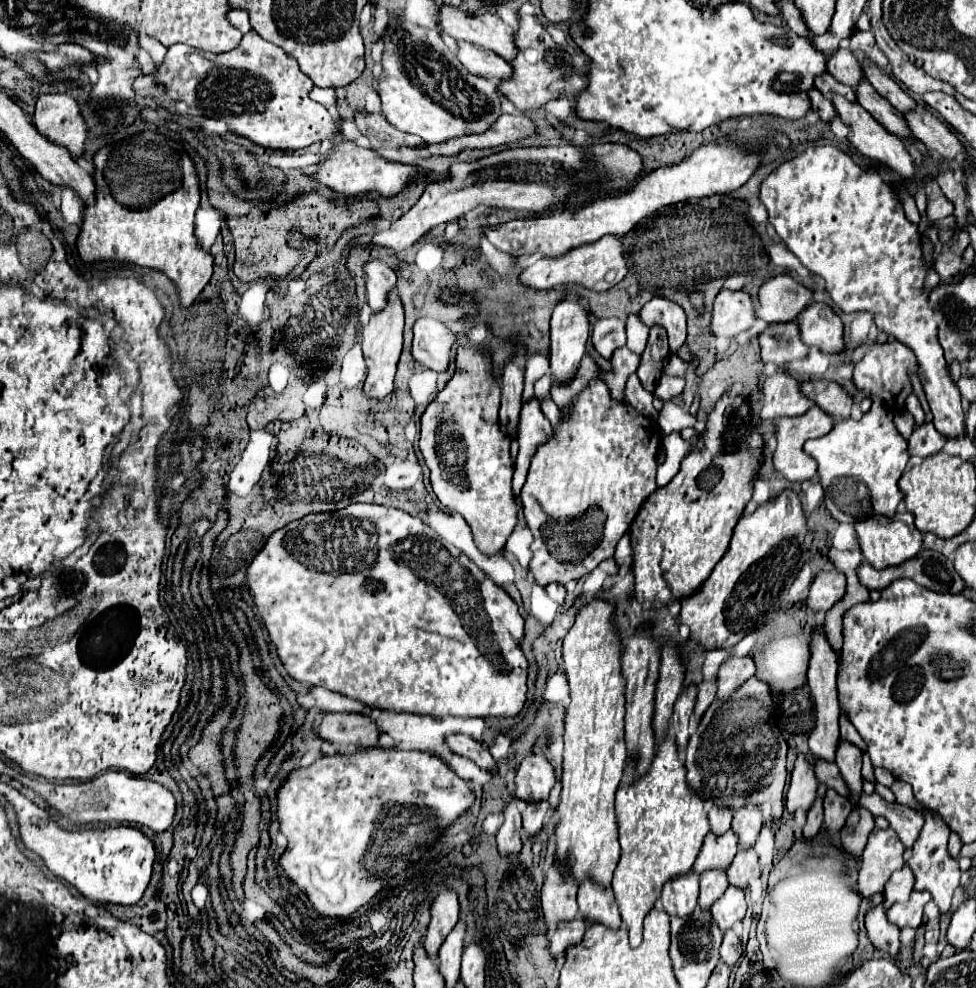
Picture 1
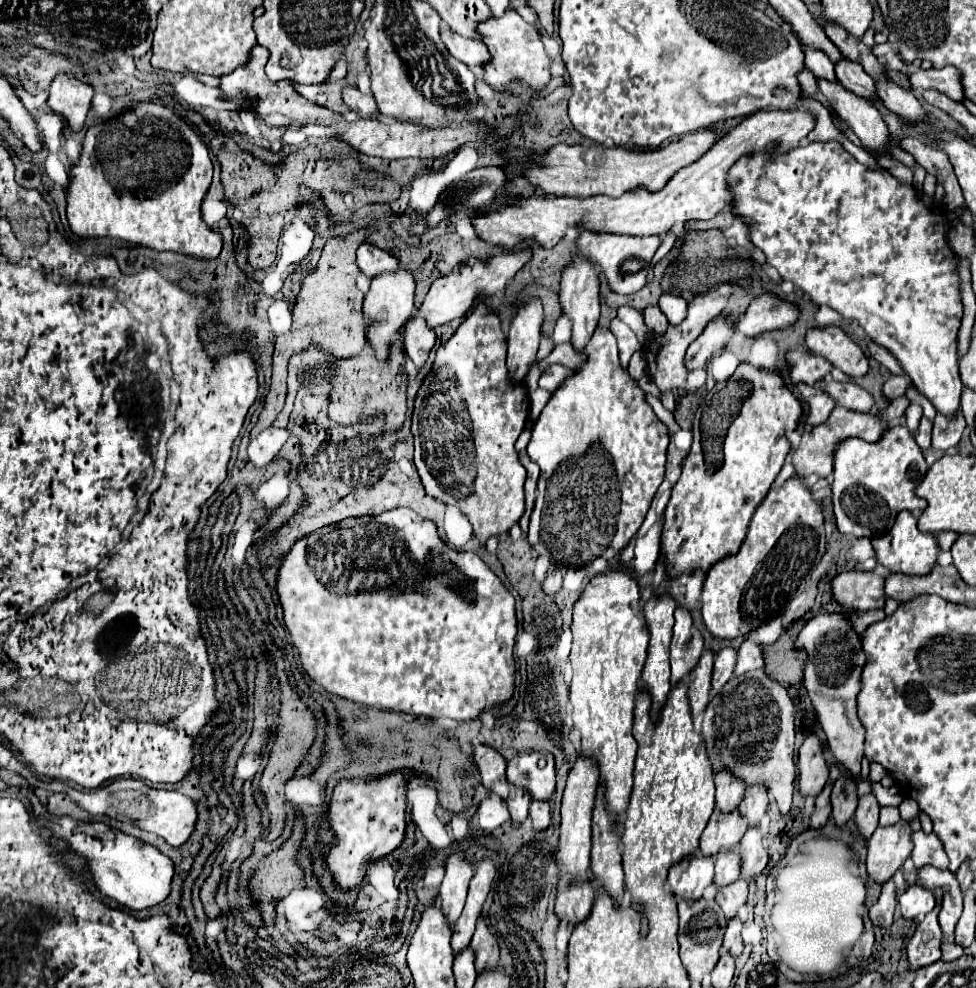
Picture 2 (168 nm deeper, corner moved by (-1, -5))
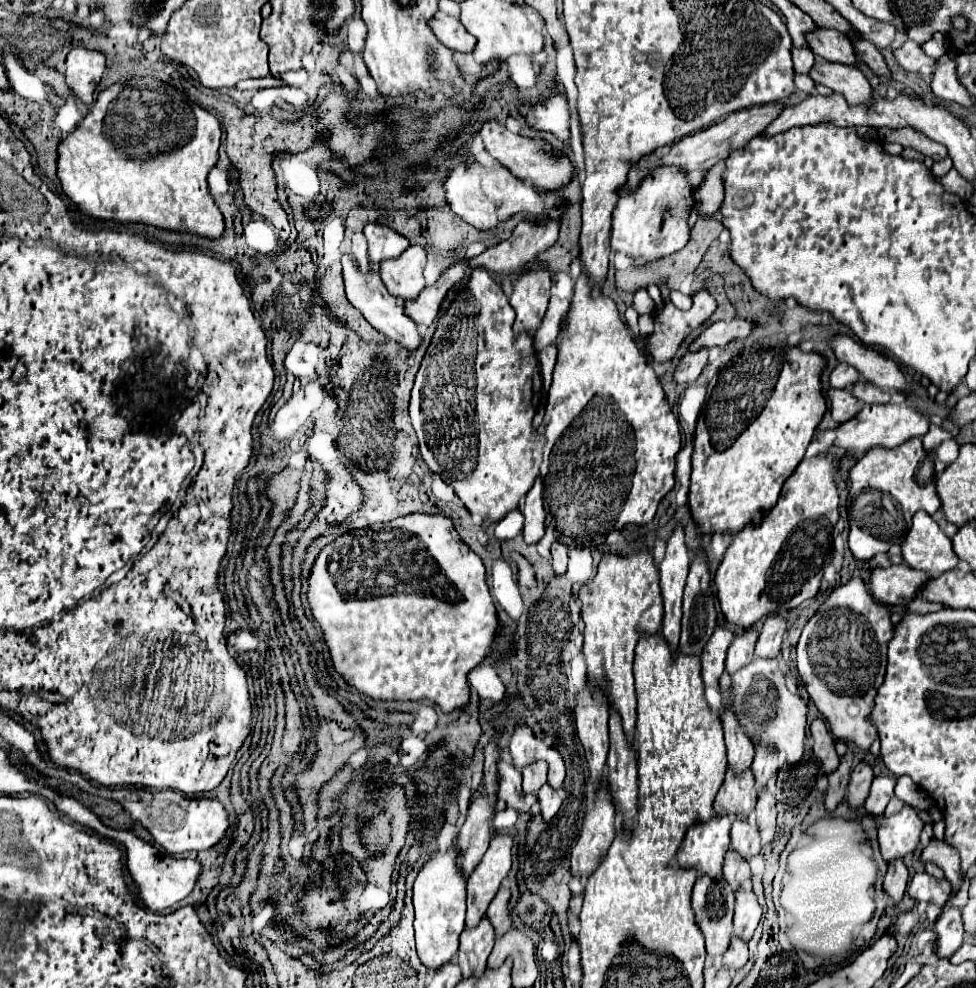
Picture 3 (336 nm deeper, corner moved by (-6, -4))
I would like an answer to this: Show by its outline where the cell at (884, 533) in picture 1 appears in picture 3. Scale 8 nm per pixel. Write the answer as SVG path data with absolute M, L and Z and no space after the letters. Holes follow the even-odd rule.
M925 512L913 516L913 526L903 542L903 560L915 570L925 570L935 576L953 570L959 562L951 540Z

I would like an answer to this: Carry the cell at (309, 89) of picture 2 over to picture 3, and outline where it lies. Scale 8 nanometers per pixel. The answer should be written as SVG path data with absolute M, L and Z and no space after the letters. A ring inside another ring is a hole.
M270 75L267 78L262 79L247 79L243 82L237 84L239 90L248 90L248 89L262 89L262 88L271 88L271 87L284 87L286 86L281 79L276 79Z

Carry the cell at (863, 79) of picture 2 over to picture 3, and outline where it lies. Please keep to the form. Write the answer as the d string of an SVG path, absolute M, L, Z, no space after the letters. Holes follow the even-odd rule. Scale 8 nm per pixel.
M815 28L813 32L805 34L807 46L815 56L821 56L831 62L853 62L855 64L855 52L853 46L849 46L849 38L845 38L843 32L829 30L829 28Z

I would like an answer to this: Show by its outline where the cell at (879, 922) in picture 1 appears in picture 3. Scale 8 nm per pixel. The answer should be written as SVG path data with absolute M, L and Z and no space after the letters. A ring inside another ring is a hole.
M895 858L893 862L889 862L889 870L885 874L883 888L895 902L899 902L903 898L907 880L909 880L909 874L907 874L907 866L905 866L903 858Z

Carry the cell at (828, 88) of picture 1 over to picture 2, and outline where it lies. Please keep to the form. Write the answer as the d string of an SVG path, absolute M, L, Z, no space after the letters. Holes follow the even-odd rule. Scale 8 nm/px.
M804 47L804 55L806 55L806 67L814 73L814 77L818 79L826 79L836 83L836 75L834 75L834 65L828 61L828 57L822 51Z

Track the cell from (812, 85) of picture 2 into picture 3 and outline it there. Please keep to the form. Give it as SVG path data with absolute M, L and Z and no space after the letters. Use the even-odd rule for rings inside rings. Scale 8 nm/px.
M793 46L791 48L791 54L793 54L793 66L795 66L795 72L801 72L801 74L807 74L807 70L813 66L813 52L809 48L797 48Z

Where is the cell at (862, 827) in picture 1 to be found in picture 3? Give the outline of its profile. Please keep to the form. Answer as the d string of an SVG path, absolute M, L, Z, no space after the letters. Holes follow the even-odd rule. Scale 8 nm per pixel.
M877 776L871 784L871 792L865 800L865 808L869 814L873 814L875 818L883 816L883 810L887 806L887 802L893 796L893 788L897 784L897 778L893 776Z

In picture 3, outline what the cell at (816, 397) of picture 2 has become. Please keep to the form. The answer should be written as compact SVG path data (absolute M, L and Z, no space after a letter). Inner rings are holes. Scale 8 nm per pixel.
M843 388L843 390L829 390L829 400L831 400L833 420L837 420L839 424L851 420L863 408L863 404L847 388Z

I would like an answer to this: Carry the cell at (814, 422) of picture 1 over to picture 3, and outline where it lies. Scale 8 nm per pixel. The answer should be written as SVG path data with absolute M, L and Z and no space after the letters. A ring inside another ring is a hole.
M907 402L903 404L865 404L861 414L857 414L857 418L841 424L837 428L837 440L835 446L843 446L849 454L855 454L857 458L861 458L863 452L867 452L873 446L883 446L883 448L895 448L901 446L903 442L911 440L911 438L921 438L925 436L929 430L929 420L927 416L919 414L913 406L909 406Z

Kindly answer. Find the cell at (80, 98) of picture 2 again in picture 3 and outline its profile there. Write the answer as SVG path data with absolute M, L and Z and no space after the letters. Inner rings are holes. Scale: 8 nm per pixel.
M85 46L73 48L67 56L67 86L85 104L93 102L95 86L105 72L105 54L99 50L89 50Z

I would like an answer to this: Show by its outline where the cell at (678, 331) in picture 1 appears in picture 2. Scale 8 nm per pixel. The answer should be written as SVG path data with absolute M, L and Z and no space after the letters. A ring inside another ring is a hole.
M662 295L658 301L660 311L666 315L666 319L670 321L670 325L680 325L686 319L686 301L682 297L674 297L674 295Z

